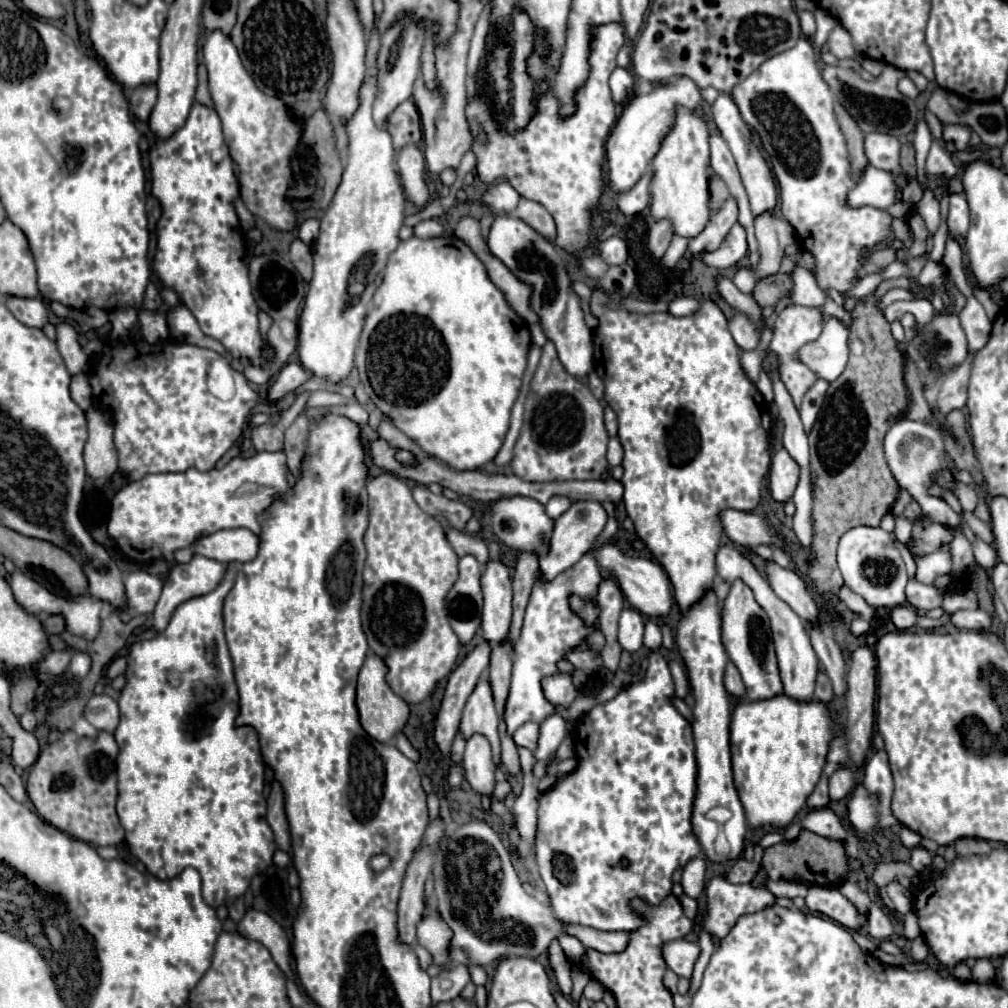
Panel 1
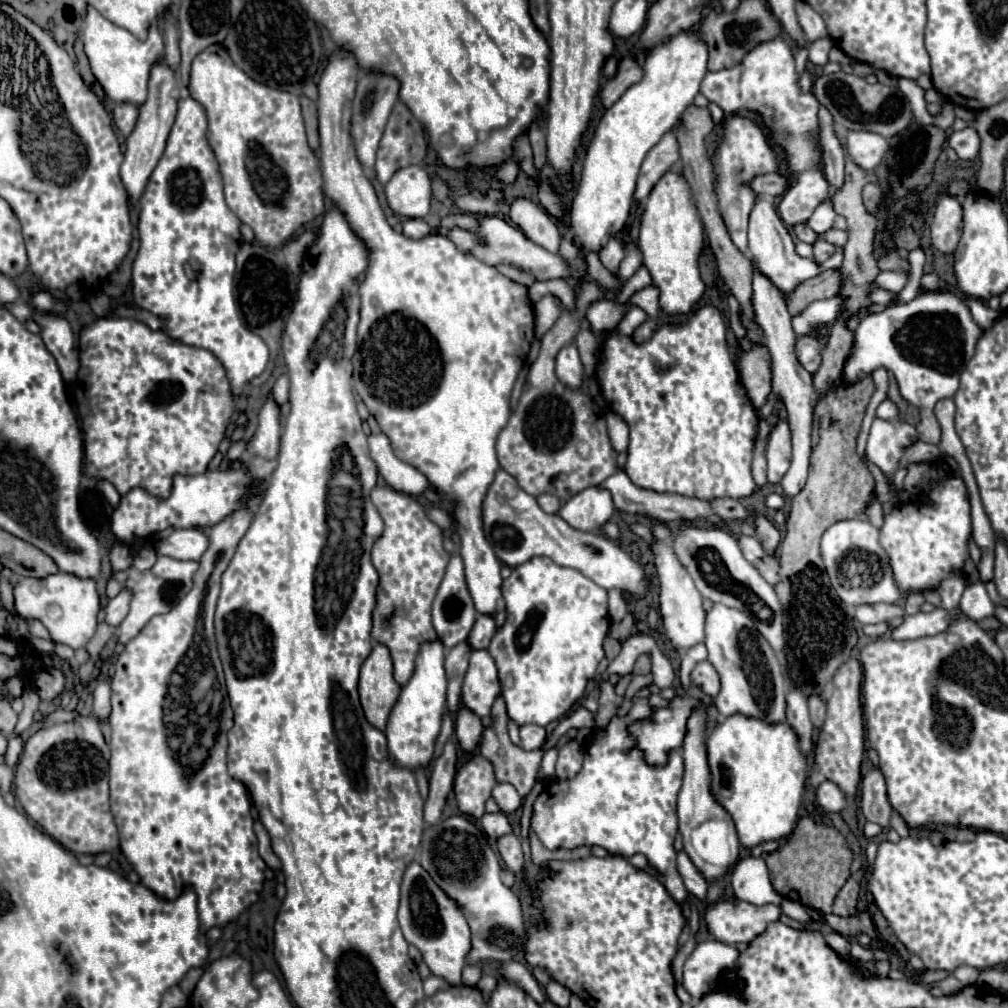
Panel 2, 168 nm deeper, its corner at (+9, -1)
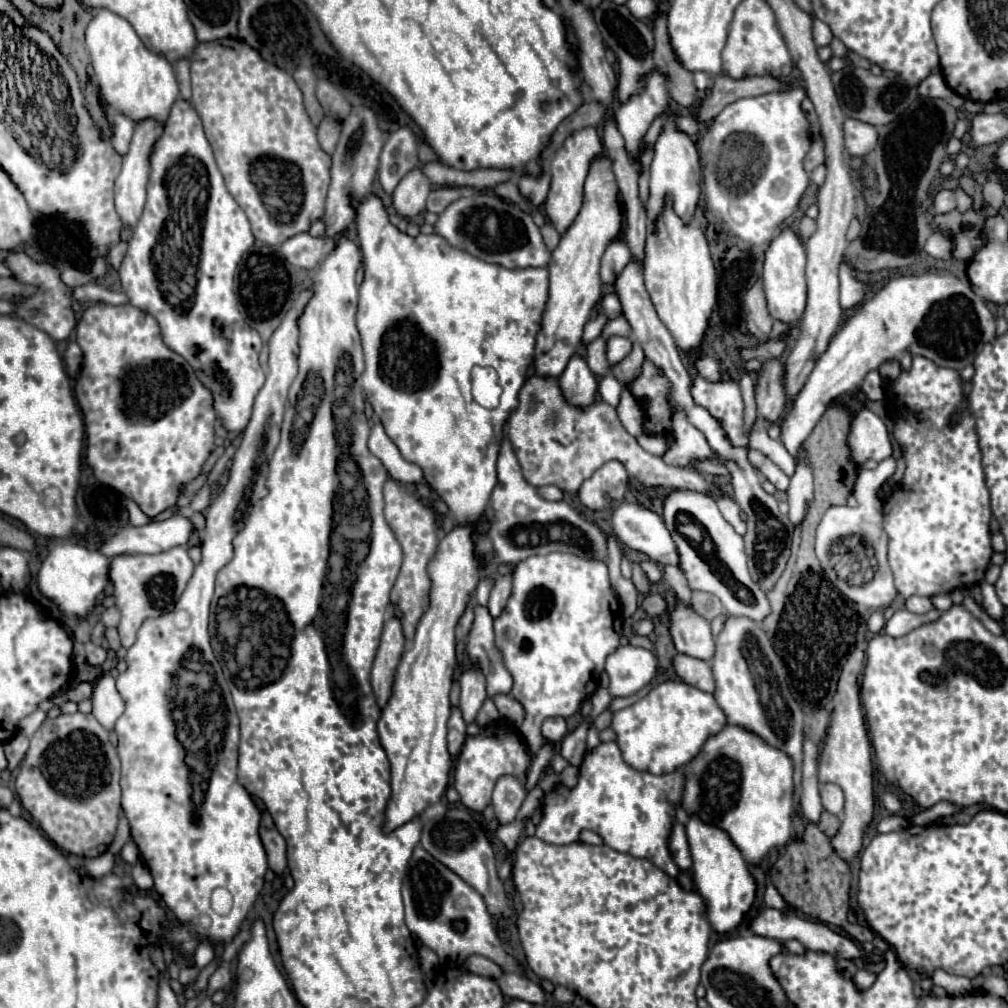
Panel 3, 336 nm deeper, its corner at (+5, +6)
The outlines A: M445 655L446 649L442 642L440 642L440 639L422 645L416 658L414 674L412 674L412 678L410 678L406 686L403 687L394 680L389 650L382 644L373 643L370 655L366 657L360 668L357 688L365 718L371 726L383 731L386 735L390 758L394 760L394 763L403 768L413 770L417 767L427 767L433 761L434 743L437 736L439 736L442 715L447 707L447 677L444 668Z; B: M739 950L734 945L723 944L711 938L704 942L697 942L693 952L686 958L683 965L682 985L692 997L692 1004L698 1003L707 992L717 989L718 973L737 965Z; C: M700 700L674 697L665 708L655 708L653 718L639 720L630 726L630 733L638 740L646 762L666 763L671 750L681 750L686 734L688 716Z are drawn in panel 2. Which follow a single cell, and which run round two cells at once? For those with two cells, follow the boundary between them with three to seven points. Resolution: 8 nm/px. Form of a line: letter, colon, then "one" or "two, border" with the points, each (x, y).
A: two, border (402, 687), (389, 711), (383, 731)
B: one
C: one

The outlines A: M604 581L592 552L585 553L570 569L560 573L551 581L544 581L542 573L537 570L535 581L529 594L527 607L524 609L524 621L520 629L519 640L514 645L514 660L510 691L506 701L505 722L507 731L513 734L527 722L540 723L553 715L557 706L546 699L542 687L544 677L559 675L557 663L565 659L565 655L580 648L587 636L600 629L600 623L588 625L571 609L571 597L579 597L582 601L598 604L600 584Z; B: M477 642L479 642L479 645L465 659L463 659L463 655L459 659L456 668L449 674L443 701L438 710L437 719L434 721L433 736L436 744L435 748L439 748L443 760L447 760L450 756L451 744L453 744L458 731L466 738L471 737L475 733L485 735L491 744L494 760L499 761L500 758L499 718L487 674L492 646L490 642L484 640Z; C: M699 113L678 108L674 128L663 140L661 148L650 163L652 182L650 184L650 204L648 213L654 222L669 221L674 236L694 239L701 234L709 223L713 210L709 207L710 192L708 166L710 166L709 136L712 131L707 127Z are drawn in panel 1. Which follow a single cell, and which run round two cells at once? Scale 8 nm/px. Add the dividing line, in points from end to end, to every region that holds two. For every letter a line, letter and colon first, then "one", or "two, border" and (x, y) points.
A: one
B: two, border (486, 673), (476, 682), (464, 703), (459, 721), (459, 730)
C: one

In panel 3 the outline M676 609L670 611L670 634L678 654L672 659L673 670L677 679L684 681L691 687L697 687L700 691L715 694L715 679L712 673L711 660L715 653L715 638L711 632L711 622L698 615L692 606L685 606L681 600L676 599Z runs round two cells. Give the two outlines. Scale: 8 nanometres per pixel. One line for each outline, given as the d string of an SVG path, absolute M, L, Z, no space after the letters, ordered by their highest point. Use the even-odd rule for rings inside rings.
M676 599L676 609L670 611L670 634L678 654L688 655L701 661L714 658L715 638L711 632L711 622L698 615L692 606L685 606Z
M676 654L672 659L672 665L677 679L691 687L697 687L700 691L715 694L715 679L711 662L694 659L694 657L684 654Z

